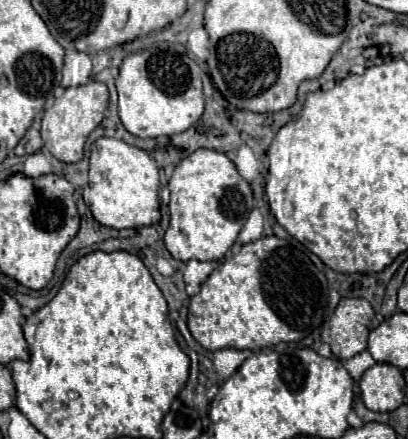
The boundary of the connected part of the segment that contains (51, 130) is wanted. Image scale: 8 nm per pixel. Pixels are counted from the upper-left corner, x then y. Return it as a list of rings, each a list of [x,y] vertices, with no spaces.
[[[90,81],[88,85],[66,89],[52,107],[43,110],[41,137],[45,148],[62,163],[76,163],[84,157],[84,143],[88,135],[102,123],[104,111],[108,107],[108,89],[100,81]]]

